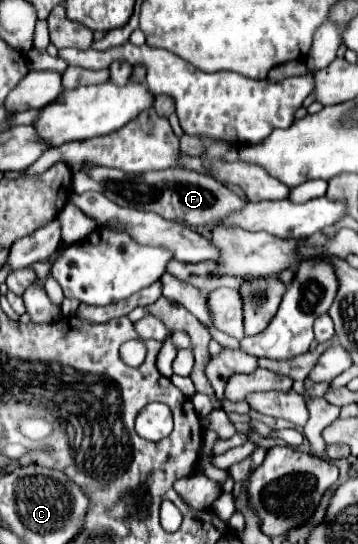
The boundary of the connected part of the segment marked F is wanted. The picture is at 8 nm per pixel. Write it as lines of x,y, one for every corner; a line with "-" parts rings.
96,165
96,167
74,173
72,187
74,187
74,193
98,191
98,193
104,193
110,201
114,201
120,207
154,211
164,219
176,219
190,227
204,227
246,205
246,201
242,201
226,185
190,169
164,169
164,171
148,171
142,175
130,175
120,169
108,169
108,167

